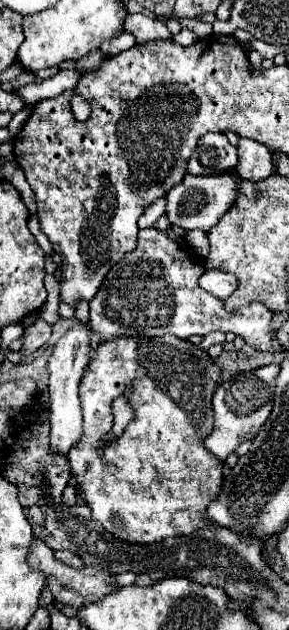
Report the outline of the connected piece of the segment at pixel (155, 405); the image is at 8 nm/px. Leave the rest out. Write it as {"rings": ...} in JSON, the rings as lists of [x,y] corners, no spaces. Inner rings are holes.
{"rings":[[[174,335],[158,339],[144,337],[142,341],[134,337],[120,337],[104,341],[94,353],[80,385],[84,435],[70,451],[68,461],[76,487],[92,509],[92,517],[116,539],[152,545],[166,537],[190,535],[208,527],[210,521],[206,519],[206,509],[220,495],[224,483],[224,463],[204,447],[204,439],[212,431],[212,395],[218,379],[218,365],[206,355],[206,351]],[[122,393],[130,393],[136,417],[118,441],[112,441],[102,453],[98,453],[98,441],[112,425],[112,401]]]}

